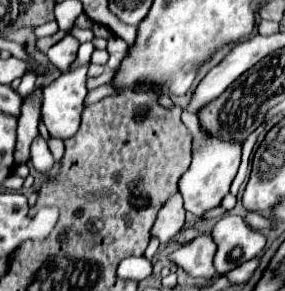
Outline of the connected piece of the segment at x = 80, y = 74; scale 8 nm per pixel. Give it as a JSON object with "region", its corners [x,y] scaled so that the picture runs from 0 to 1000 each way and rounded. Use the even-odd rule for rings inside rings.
{"region":[[[277,227],[263,241],[221,247],[179,296],[151,316],[151,419],[186,474],[249,474],[284,412],[291,344],[305,330],[305,241],[312,227]]]}

